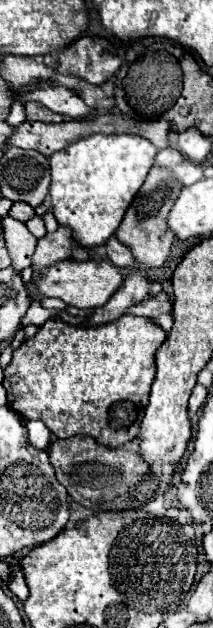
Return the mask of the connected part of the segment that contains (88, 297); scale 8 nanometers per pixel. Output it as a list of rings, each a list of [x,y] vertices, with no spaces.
[[[66,260],[66,262],[54,264],[52,268],[48,268],[48,272],[42,278],[38,278],[40,294],[60,298],[68,306],[76,306],[82,310],[104,306],[122,284],[124,284],[124,276],[116,266],[112,266],[110,262],[92,262],[92,260],[90,262]]]

